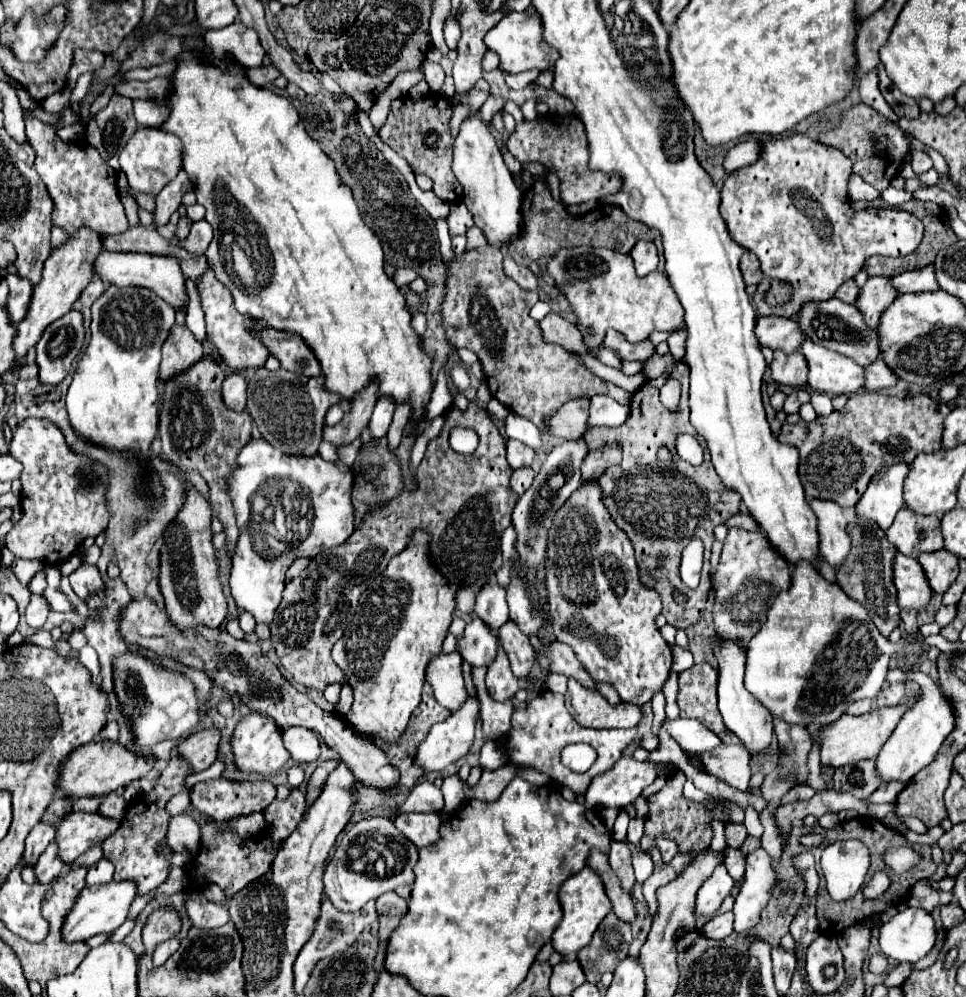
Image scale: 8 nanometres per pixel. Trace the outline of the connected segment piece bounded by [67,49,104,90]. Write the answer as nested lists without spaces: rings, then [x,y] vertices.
[[[76,49],[74,51],[74,63],[67,76],[67,84],[70,90],[76,85],[77,78],[86,73],[100,69],[104,65],[104,53],[100,51],[86,51],[86,49]]]

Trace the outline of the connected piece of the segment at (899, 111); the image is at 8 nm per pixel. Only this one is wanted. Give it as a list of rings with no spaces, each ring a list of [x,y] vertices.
[[[884,67],[878,69],[878,75],[880,75],[880,91],[884,95],[884,99],[888,101],[888,105],[894,109],[894,113],[898,117],[908,117],[908,119],[914,119],[920,115],[918,111],[918,103],[906,95],[902,95],[896,87],[892,87],[892,81],[888,79]]]

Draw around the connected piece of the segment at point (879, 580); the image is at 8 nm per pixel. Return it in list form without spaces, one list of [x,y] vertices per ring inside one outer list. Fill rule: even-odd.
[[[858,517],[850,519],[848,523],[848,535],[852,539],[852,549],[848,557],[844,559],[842,567],[836,571],[836,581],[842,589],[848,591],[850,597],[858,599],[868,611],[878,627],[878,631],[888,637],[898,625],[900,625],[900,607],[898,607],[898,595],[894,587],[894,555],[896,547],[886,539],[886,533],[876,523],[860,525]]]

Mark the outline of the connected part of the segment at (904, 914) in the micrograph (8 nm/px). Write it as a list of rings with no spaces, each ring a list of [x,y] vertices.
[[[906,907],[898,911],[880,929],[880,949],[894,961],[918,961],[922,959],[936,941],[936,927],[932,915],[924,909]]]

